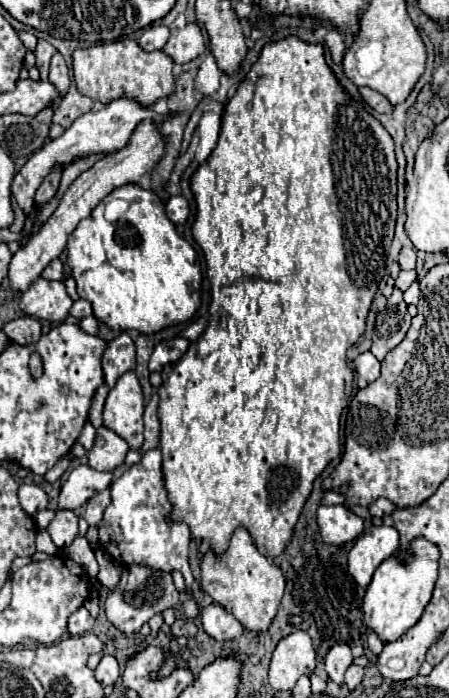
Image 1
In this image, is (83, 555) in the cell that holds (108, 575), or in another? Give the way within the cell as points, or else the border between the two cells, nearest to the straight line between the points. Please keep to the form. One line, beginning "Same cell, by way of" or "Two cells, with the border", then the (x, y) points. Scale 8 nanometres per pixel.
Two cells, with the border (94, 548), (95, 557), (99, 566), (98, 575), (96, 578)

